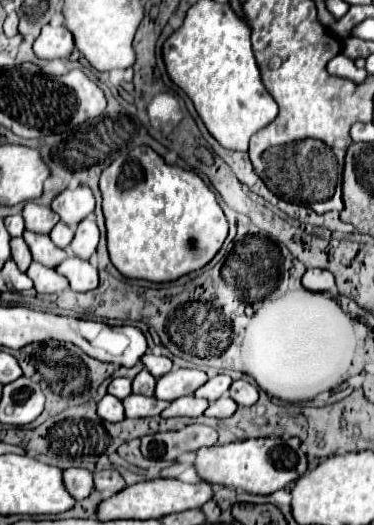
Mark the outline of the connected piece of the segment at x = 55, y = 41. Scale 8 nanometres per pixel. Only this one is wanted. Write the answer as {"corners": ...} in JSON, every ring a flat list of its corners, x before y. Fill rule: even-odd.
{"corners":[[46,24,42,28,42,34,34,42,34,54,42,60,54,60,54,58,68,58,74,50,74,38,68,28,62,24]]}

